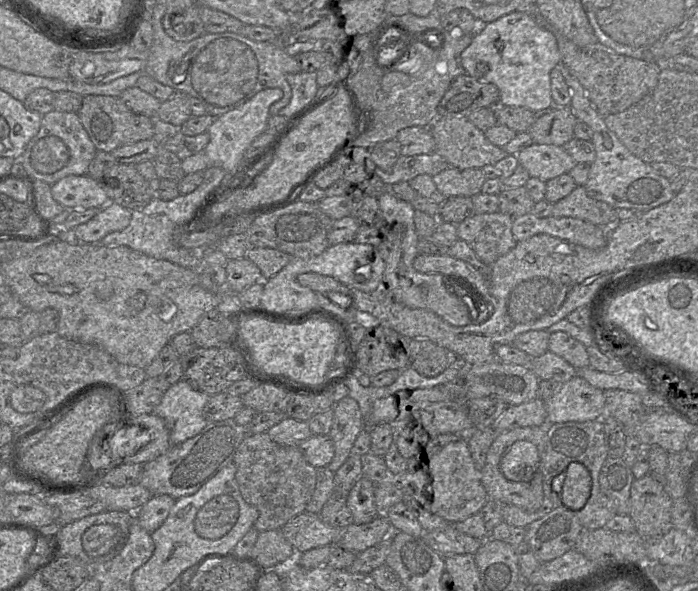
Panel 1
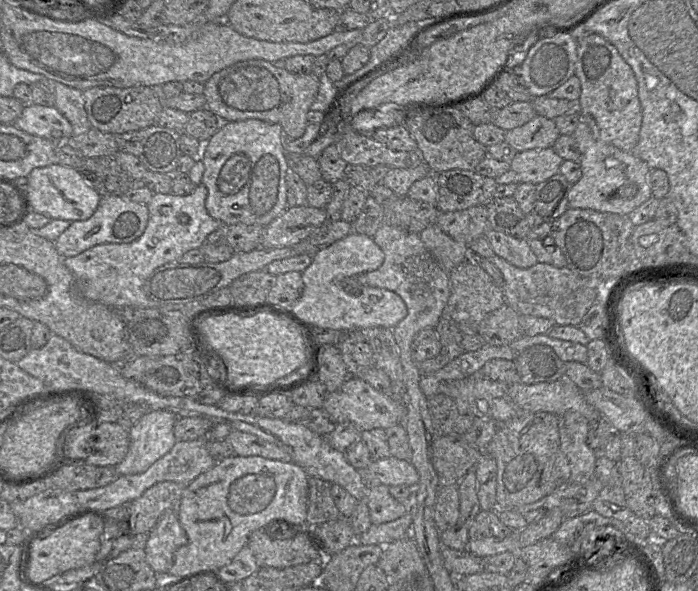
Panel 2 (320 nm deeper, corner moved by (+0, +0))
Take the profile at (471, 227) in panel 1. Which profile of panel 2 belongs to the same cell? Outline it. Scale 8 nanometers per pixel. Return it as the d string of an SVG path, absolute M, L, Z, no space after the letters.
M488 229L484 236L497 256L516 267L529 268L538 262L527 239L517 238L493 229Z

